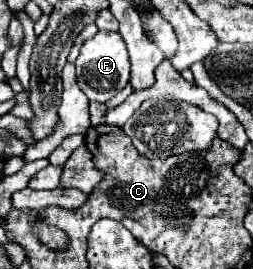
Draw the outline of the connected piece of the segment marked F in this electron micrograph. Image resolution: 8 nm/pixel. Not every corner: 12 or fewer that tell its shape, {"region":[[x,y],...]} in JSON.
{"region":[[119,32],[85,40],[77,66],[89,100],[107,102],[129,82]]}

